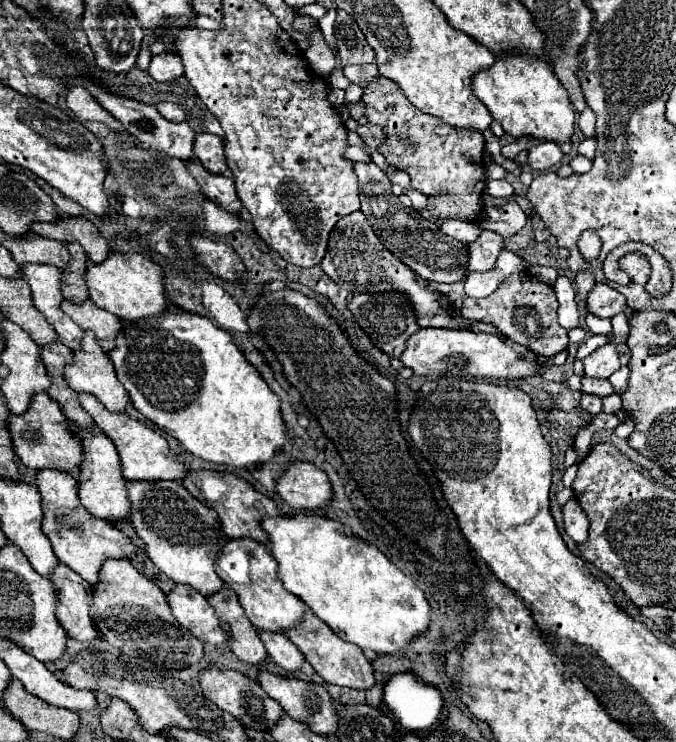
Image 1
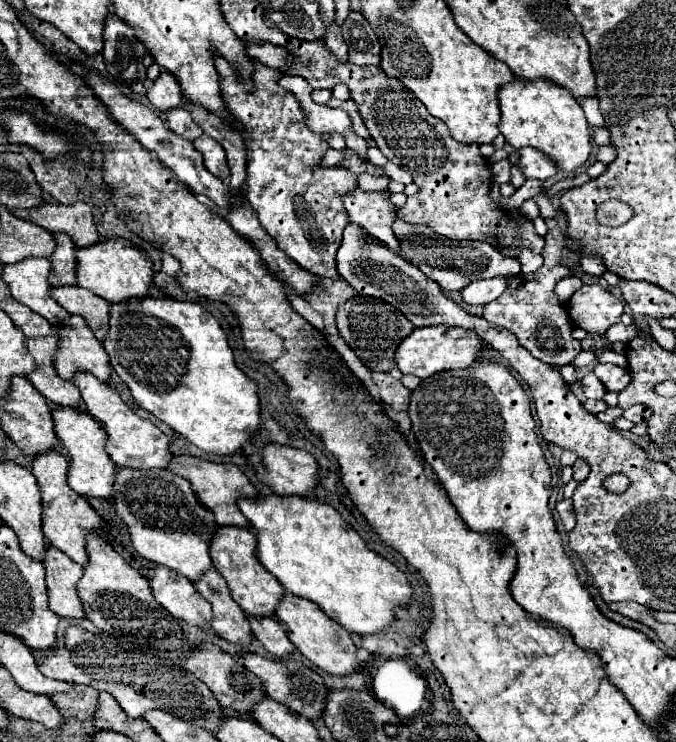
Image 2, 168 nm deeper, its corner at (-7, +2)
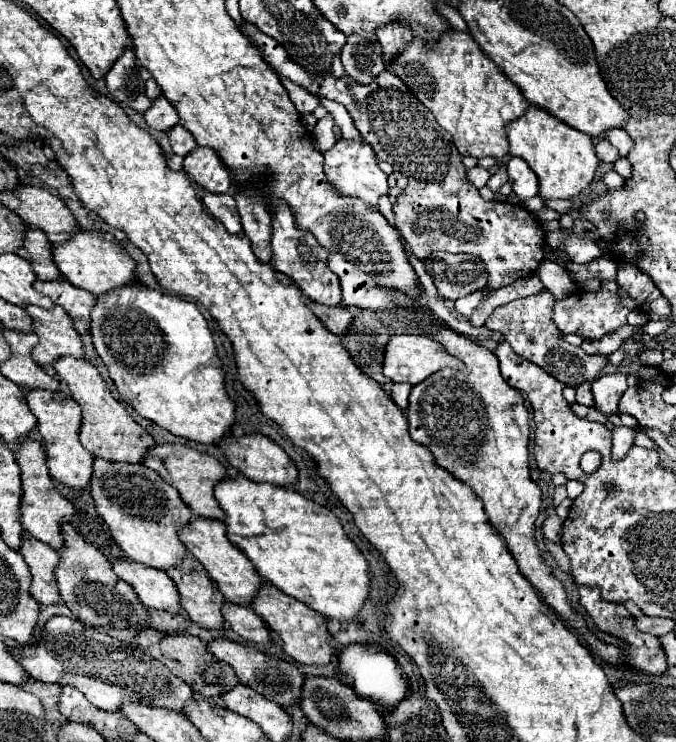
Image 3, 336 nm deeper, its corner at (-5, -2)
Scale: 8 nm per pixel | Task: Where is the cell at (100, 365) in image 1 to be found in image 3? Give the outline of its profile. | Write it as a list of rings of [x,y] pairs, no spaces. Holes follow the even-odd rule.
[[[23,305],[29,313],[33,325],[33,333],[37,333],[39,343],[31,351],[31,357],[37,365],[49,367],[55,359],[63,355],[83,357],[83,345],[79,333],[73,329],[69,315],[61,307],[43,309],[37,305]]]

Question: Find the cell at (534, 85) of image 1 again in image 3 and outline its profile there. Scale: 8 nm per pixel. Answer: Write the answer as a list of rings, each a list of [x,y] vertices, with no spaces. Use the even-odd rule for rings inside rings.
[[[531,105],[531,109],[527,109],[527,113],[523,117],[519,117],[507,125],[507,135],[509,135],[509,143],[511,143],[509,153],[513,157],[521,157],[529,163],[529,167],[539,177],[539,197],[543,197],[545,201],[549,201],[549,199],[573,199],[585,187],[591,185],[595,171],[597,171],[597,165],[599,165],[599,159],[595,155],[595,145],[593,145],[589,135],[565,125],[563,121],[555,119],[545,109],[539,109],[535,105]]]

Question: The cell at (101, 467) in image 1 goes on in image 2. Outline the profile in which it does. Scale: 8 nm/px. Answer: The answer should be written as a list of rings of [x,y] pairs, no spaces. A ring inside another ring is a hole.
[[[55,407],[53,419],[55,419],[55,433],[59,435],[69,453],[69,487],[83,497],[111,499],[117,467],[111,463],[111,457],[105,451],[107,431],[103,431],[103,427],[81,409]]]

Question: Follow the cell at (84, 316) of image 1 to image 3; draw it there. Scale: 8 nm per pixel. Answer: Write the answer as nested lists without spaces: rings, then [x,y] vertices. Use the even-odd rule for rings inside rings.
[[[59,277],[55,281],[35,281],[33,287],[47,295],[55,305],[61,305],[67,315],[71,317],[75,329],[85,335],[91,327],[91,309],[95,305],[95,297],[89,293],[89,291],[83,291],[83,289],[77,289],[73,287],[67,279]]]

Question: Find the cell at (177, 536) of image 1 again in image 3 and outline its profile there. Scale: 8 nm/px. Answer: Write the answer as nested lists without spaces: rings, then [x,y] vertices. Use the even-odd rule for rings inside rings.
[[[95,457],[89,493],[99,517],[107,523],[113,541],[129,559],[165,571],[185,557],[183,553],[187,549],[177,537],[177,527],[189,523],[193,511],[181,501],[177,489],[165,483],[155,471],[141,463],[113,463]]]

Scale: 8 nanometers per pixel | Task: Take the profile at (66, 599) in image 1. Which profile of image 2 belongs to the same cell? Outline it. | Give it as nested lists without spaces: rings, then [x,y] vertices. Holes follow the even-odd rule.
[[[49,547],[43,565],[47,569],[45,581],[51,611],[57,613],[59,617],[83,621],[85,611],[77,593],[77,583],[83,577],[83,567],[71,561],[65,553],[61,553],[55,547]]]

